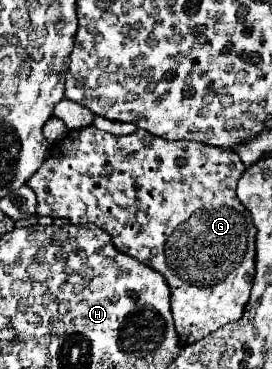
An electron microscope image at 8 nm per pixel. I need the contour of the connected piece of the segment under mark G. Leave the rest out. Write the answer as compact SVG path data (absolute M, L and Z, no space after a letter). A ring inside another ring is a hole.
M86 126L82 130L70 130L62 140L58 140L58 144L52 144L48 160L26 180L26 186L30 186L36 194L36 200L38 200L36 214L38 216L66 218L72 224L94 224L110 234L116 250L130 254L130 256L138 258L140 262L148 264L150 268L154 268L156 272L160 272L164 276L166 284L170 286L170 294L172 294L170 304L172 304L176 332L178 332L182 344L194 344L194 342L202 340L204 336L212 334L214 330L226 326L228 322L240 320L244 314L244 306L250 298L250 288L252 288L254 268L256 268L254 266L256 228L254 228L250 212L242 206L242 202L236 196L236 184L238 184L240 176L244 174L244 170L246 170L246 166L242 164L240 156L236 152L226 152L224 148L206 148L206 144L196 144L196 142L188 142L188 140L168 142L158 136L150 136L150 132L144 132L144 130L136 130L134 134L128 134L128 136L112 136L108 132L98 130L96 126Z

